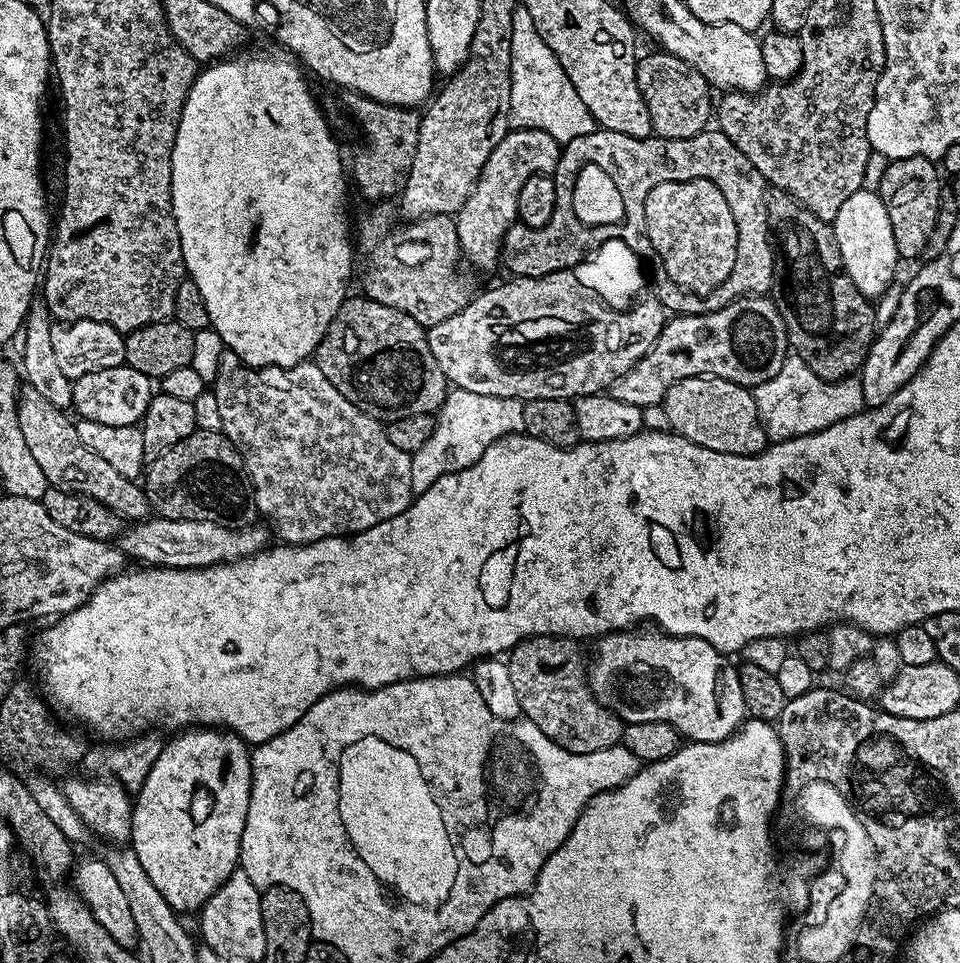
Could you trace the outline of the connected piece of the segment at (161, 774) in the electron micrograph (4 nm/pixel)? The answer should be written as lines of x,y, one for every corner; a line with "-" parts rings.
184,730
173,736
176,737
165,743
158,762
154,762
150,774
146,776
146,782
141,786
139,792
135,793
132,806
130,847
134,850
134,854
138,854
138,862
142,862
142,870
146,870
150,882
154,882
154,886
158,886
158,894
162,894
162,898
166,898
166,902
176,913
185,914
184,912
193,911
192,913
195,913
203,908
204,903
214,894
214,890
218,890
218,886
222,886
222,882
226,882
226,878
230,878
230,874
237,871
240,862
240,843
246,826
246,814
252,793
252,754
249,745
245,744
243,738
236,735
235,732
227,730

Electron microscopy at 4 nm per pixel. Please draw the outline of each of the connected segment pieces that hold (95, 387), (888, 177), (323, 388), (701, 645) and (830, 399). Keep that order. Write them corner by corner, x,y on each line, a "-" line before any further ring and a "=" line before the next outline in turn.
127,366
94,370
93,372
82,374
77,380
72,381
72,408
74,412
77,412
75,415
82,420
102,422
105,426
139,425
143,421
153,395
154,384
150,377
=
925,156
893,160
882,176
879,196
890,216
894,243
901,261
912,260
915,256
923,257
930,242
930,234
934,234
942,191
940,176
942,177
941,169
=
227,350
221,351
220,356
220,365
216,368
216,385
214,385
214,391
218,400
219,407
219,416
222,417
222,426
220,431
224,433
225,436
229,437
233,444
235,444
236,449
240,451
242,454
242,458
244,459
244,465
246,466
246,470
248,471
248,477
250,478
250,482
252,483
252,493
254,494
254,498
256,499
256,511
259,513
261,517
271,527
274,529
276,527
276,532
281,537
279,538
285,544
309,544
310,542
314,542
315,540
321,540
322,538
330,538
331,536
350,536
357,532
365,532
370,526
378,526
378,522
386,522
386,518
394,518
398,514
402,514
402,510
406,510
408,507
412,505
412,501
414,499
414,491
412,492
412,487
414,487
414,481
412,478
412,457
406,450
398,450
398,446
394,446
394,442
390,442
390,438
388,437
388,429
385,427
381,421
374,419
370,414
366,414
362,410
358,410
358,406
354,406
354,402
350,402
347,398
345,398
342,394
338,394
338,390
334,387
334,385
327,380
327,378
322,374
322,370
318,367
315,362
305,362
302,364
296,364
292,368
252,368
249,364
244,364
238,358
238,354
234,354
233,352
229,352
=
625,630
601,636
595,641
596,657
591,657
587,669
588,686
596,701
609,708
625,724
666,722
680,732
688,742
722,742
736,733
746,719
742,686
737,665
731,664
725,653
719,652
710,642
693,636
671,636
669,632
651,630
=
795,354
789,355
782,370
778,370
778,374
770,378
770,382
762,382
756,386
754,395
760,420
769,437
776,442
795,436
809,436
834,422
863,412
866,408
859,379
823,380

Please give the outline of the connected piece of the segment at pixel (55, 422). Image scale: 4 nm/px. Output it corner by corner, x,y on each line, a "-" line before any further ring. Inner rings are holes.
25,383
17,399
17,410
27,449
51,487
91,496
130,522
149,517
152,507
147,491
137,481
127,479
114,466
108,465
98,454
87,449
78,435
75,421
67,417
65,409
54,406
38,390

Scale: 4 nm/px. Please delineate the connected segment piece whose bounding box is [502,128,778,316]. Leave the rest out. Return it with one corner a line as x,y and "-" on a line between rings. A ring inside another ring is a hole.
597,128
590,134
582,134
579,138
571,139
570,142
561,147
558,158
558,166
554,173
556,182
556,201
554,202
554,214
550,216
550,222
540,228
531,228
522,223
515,223
511,230
504,235
502,245
502,264
508,267
513,277
519,276
542,276
554,274
555,271
566,271
574,269
576,264
582,263
592,257
596,251
611,239
620,239
631,248
641,259
653,259
655,252
653,244
650,242
648,231
646,230
645,206
646,200
650,196
650,190
662,182
668,181
690,181
690,180
709,180
722,190
722,198
730,206
730,214
734,216
734,224
738,229
738,250
735,251
734,267
730,276
724,283
720,283
709,295
698,296
684,291
676,282
663,274
657,275
656,289
654,294
665,311
675,315
696,316
698,313
713,312
716,309
729,304
730,301
738,300
745,295
765,295
768,288
775,285
778,260
773,244
772,230
768,227
768,198
770,195
769,185
754,170
754,162
726,138
726,134
719,130
705,130
699,132
694,138
688,139
666,139
655,134
647,136
646,139
630,138
626,134
609,128
-
593,165
603,168
610,174
613,187
618,193
622,194
624,201
625,214
623,221
612,225
586,225
582,219
574,212
573,191
576,183
577,174
581,173
584,166

